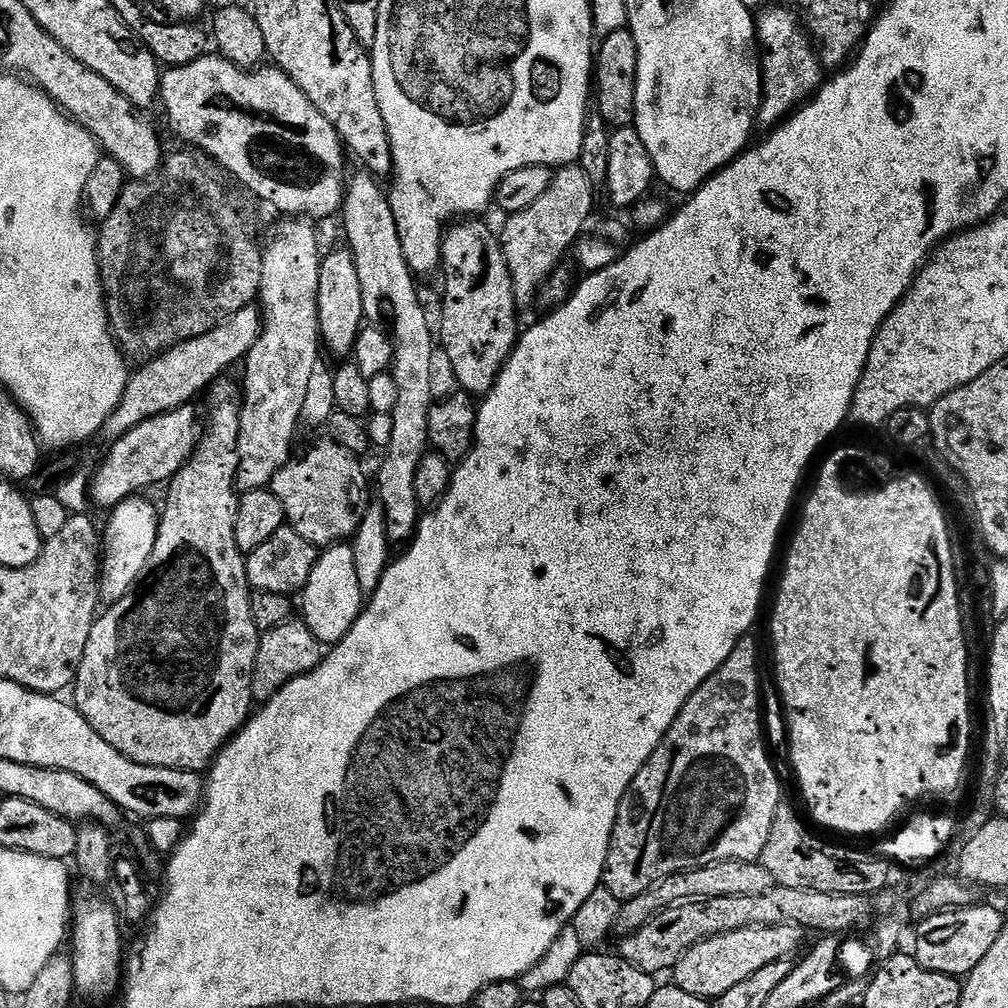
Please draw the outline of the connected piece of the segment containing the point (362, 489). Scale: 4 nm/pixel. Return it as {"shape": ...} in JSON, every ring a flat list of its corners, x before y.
{"shape":[[324,438,301,460,296,459,289,459,284,468,274,474,270,485,278,502,282,502,287,527,302,534,317,550,351,541,370,507,370,476,364,473,358,456,331,438]]}

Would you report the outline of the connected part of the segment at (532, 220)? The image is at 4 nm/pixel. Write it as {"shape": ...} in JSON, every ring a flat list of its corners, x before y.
{"shape":[[561,166,555,169,549,189,534,206,526,206,526,210,513,212,505,219,508,221,498,235,510,270,517,309,524,310,537,303,540,289,561,265,560,259,567,252,569,255,581,239,583,228,592,216,592,192,594,185,579,166]]}

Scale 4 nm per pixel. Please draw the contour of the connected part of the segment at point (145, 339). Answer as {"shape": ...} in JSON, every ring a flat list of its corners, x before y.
{"shape":[[176,152,173,156,163,157,160,169,149,180,132,180,125,183,122,194,118,198,118,206,110,210,110,214,99,225,96,237,96,260,100,264,100,281,104,287,104,305,108,308,108,327,112,339,116,341,125,357,136,359,136,362,147,362,161,356,166,350,178,346,187,340,198,338,210,330,214,330,222,322,226,322,238,310,249,307,259,297,262,282,262,262,264,253,261,245,256,245,248,224,242,213,236,209,234,201,228,197,228,192,208,173,205,161,199,155,188,152]]}

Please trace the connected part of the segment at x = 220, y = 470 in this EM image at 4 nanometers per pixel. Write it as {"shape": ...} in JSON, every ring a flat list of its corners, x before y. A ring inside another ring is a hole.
{"shape":[[228,374,221,376,206,390,206,397,208,396,206,431,201,435,200,441,196,443,196,449,192,452,188,463,184,464,182,470,178,470,178,474,173,476,166,485,168,497,165,498,164,508,162,504,162,511,159,513,158,534,154,542,154,550,150,550,150,559,146,568,142,570,138,582,125,598,111,605,97,617,90,630,90,638,86,642,86,654,82,654,82,662,76,675,74,685,76,709,84,715,86,722,90,722,90,726,94,726,94,730,98,730,98,734,102,734,102,738,106,738,106,742,110,742,110,746,114,746,114,750,126,754,126,758,130,758,142,766,177,768,198,773,211,769,218,753,247,724,248,717,254,708,252,679,262,631,255,624,251,614,252,587,248,581,246,556,245,553,238,550,238,538,234,538,234,522,238,522,238,506,240,505,236,475,238,474,238,430,240,429,242,388,230,377,231,375]]}

